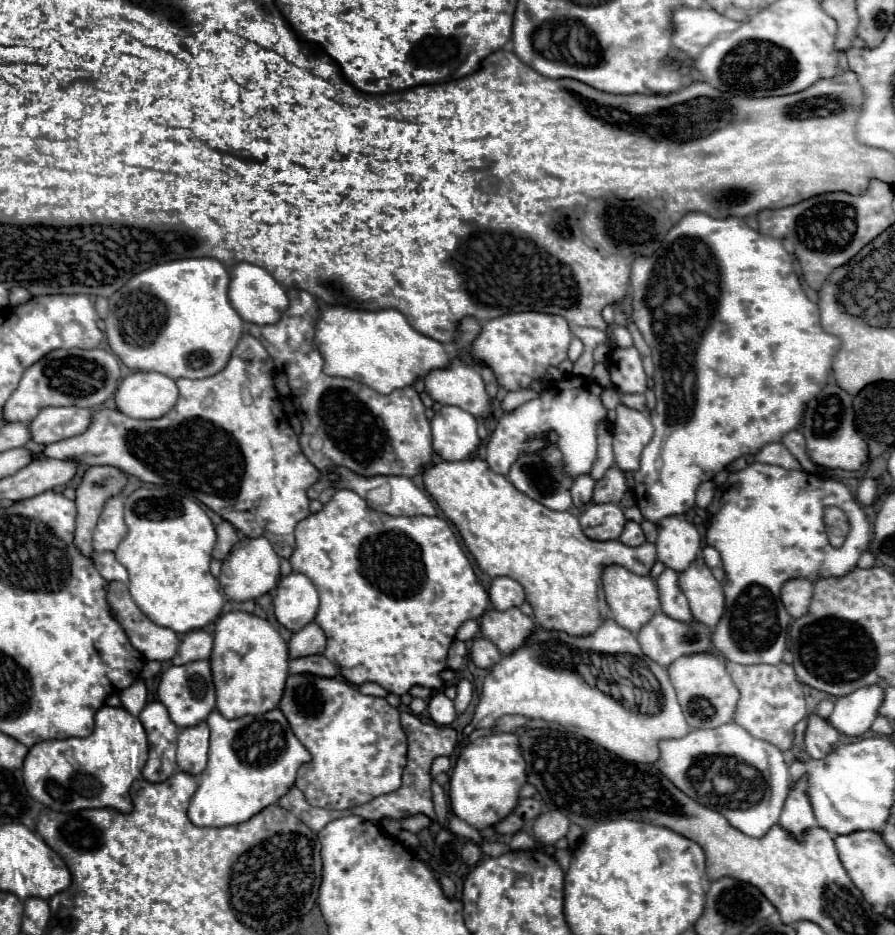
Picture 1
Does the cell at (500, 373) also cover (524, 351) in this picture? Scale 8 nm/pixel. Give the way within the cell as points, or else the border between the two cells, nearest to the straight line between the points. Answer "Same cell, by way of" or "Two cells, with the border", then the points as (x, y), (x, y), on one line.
Same cell, by way of (502, 370), (517, 368), (531, 362)

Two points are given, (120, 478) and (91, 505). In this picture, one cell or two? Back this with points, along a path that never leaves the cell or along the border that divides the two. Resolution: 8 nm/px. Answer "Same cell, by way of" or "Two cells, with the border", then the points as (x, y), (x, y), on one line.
Same cell, by way of (105, 493)

